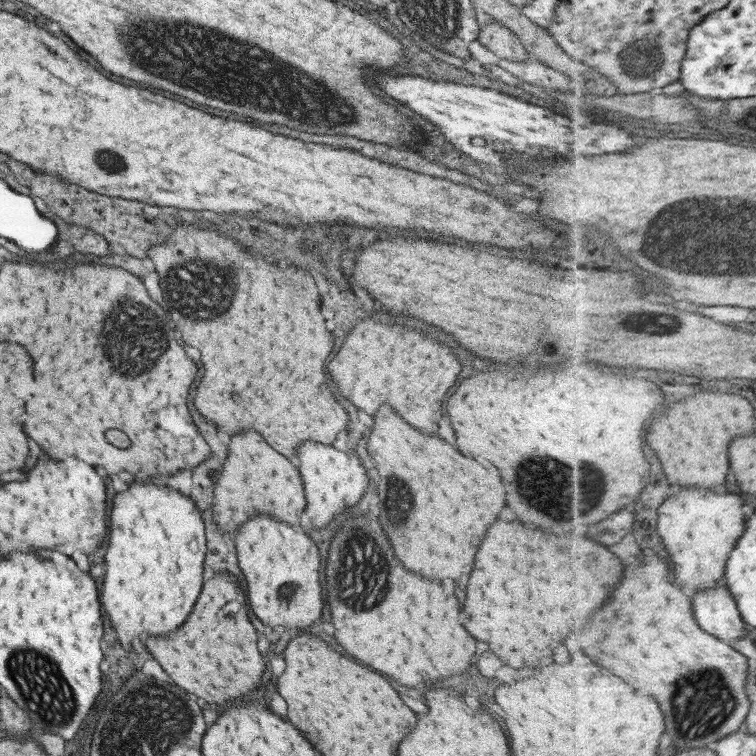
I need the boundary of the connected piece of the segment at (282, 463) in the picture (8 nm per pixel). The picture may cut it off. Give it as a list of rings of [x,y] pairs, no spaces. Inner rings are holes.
[[[254,430],[240,432],[230,440],[230,454],[222,476],[218,474],[214,487],[213,519],[221,528],[236,530],[257,514],[270,514],[280,522],[298,524],[304,512],[302,480],[288,458],[270,448]]]

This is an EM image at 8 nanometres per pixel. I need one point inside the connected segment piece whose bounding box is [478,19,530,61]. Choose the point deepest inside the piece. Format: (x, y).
(497, 37)

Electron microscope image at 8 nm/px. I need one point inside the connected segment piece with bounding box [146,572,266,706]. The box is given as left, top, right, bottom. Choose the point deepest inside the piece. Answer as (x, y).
(214, 656)

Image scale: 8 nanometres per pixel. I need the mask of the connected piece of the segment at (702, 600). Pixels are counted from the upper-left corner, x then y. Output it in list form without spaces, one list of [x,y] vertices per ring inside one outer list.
[[[727,583],[696,591],[694,604],[700,626],[710,634],[732,644],[749,633],[739,602]]]

